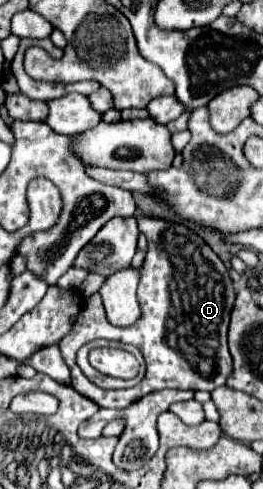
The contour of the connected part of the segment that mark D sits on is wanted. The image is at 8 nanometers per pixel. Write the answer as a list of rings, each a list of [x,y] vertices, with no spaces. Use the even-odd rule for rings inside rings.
[[[142,216],[138,218],[138,228],[148,238],[148,252],[138,284],[138,302],[142,308],[140,320],[130,328],[112,326],[106,318],[101,296],[96,292],[86,300],[70,334],[58,344],[72,374],[72,388],[86,398],[94,398],[102,408],[124,408],[162,388],[212,392],[214,388],[224,386],[232,372],[226,330],[236,290],[226,266],[196,232],[182,224]],[[101,338],[131,344],[142,352],[146,360],[146,376],[140,384],[134,388],[105,390],[82,373],[76,364],[76,352],[80,346]]]

